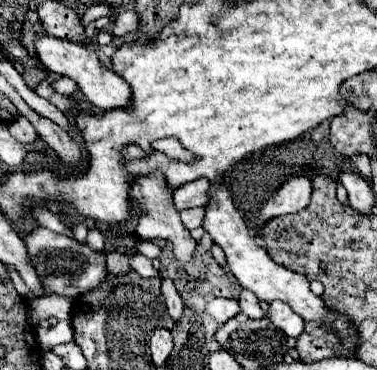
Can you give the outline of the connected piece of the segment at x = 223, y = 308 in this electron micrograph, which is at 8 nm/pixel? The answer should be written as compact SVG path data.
M212 299L206 305L206 313L218 323L226 323L228 319L240 313L240 305L236 299Z

